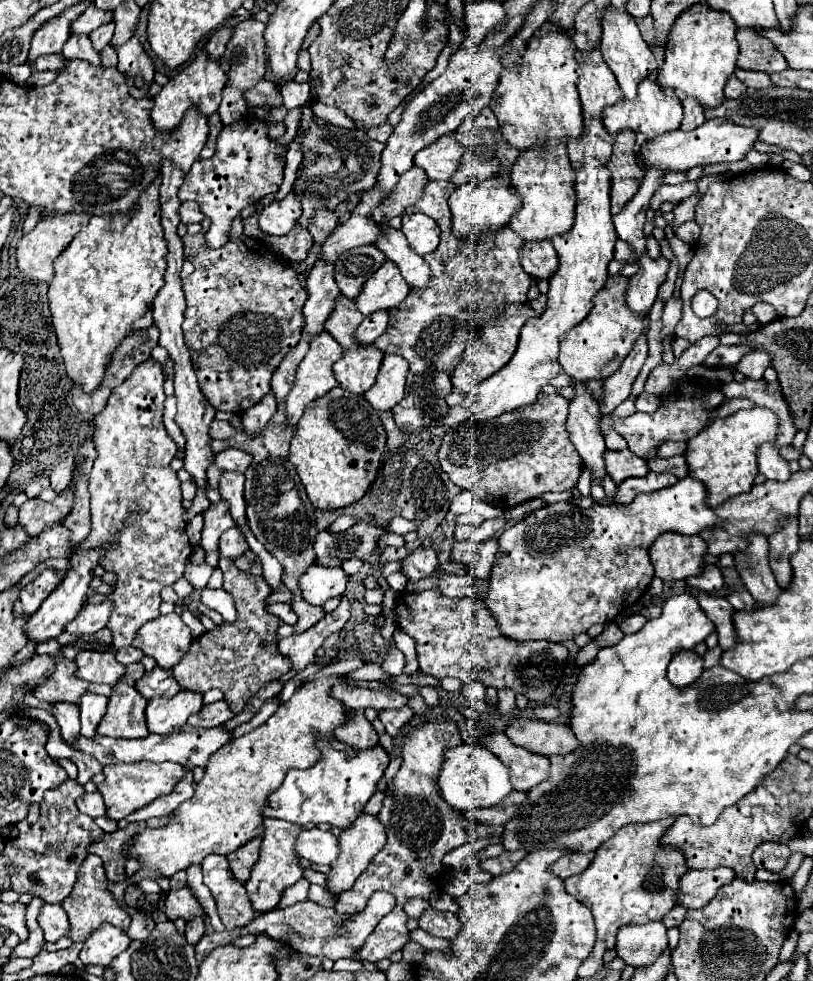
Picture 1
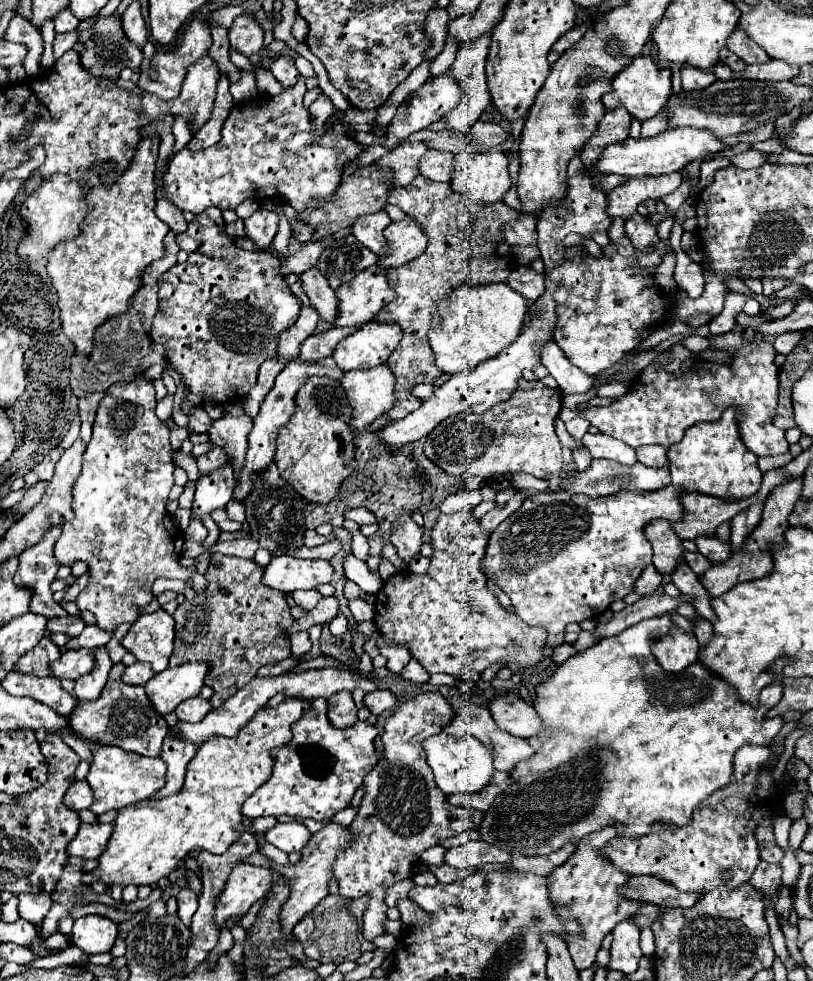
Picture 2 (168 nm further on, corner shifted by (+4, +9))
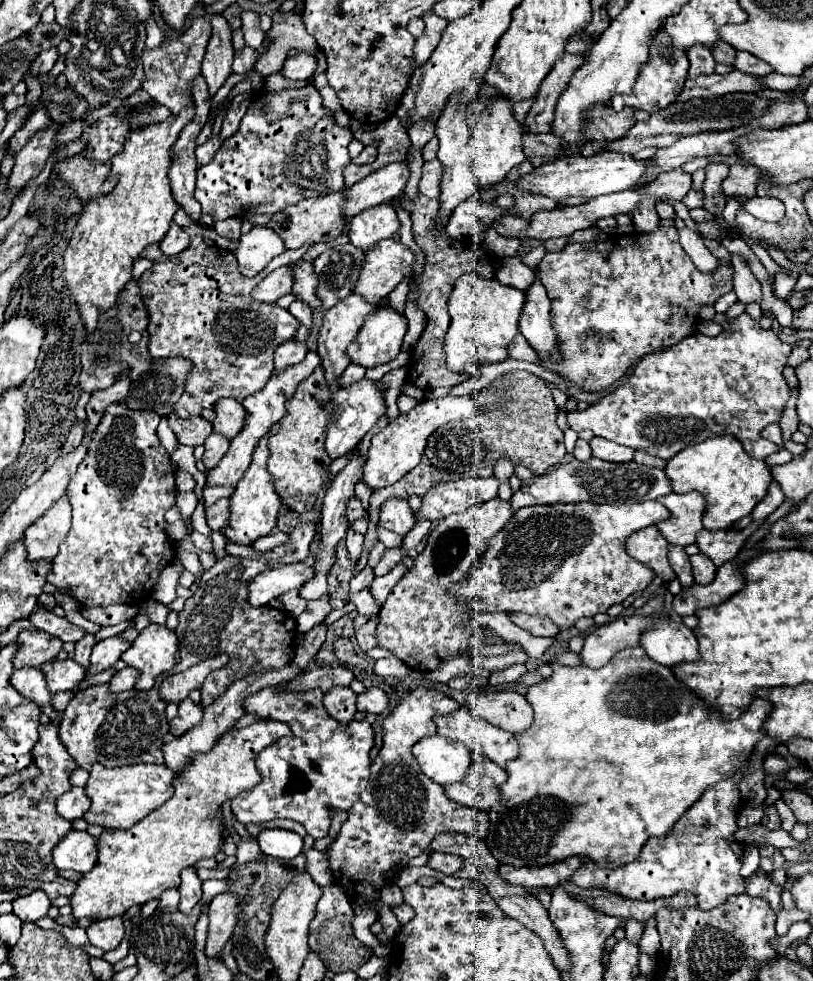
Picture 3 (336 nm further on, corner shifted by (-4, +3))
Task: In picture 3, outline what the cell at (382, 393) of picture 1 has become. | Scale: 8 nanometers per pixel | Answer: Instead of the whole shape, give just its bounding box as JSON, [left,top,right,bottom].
[325,379,387,459]

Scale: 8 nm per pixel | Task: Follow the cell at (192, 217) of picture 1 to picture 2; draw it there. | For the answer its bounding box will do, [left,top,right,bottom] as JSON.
[155,197,187,233]

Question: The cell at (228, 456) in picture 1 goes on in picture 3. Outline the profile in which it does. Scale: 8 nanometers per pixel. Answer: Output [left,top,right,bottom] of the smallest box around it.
[211,399,247,439]

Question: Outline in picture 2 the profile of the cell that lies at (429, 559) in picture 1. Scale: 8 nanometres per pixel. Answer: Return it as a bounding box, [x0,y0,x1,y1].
[391,517,423,571]

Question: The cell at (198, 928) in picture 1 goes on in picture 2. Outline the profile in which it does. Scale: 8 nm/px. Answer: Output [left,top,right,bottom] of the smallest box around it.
[177,887,197,927]

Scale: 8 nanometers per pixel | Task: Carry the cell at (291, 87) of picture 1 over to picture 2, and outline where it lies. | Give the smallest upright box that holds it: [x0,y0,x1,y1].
[269,57,301,87]

